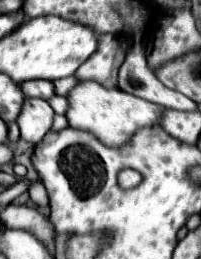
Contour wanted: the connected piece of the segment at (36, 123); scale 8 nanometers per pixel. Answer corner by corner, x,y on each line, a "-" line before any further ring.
26,98
26,104
22,106
22,112
16,120
20,126
22,140
38,144
52,128
52,118
54,118
54,110
46,100

